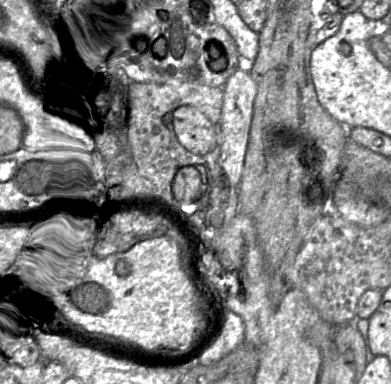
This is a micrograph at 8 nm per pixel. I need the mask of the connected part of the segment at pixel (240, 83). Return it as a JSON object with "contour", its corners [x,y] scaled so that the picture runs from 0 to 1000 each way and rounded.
{"contour":[[[619,169],[581,208],[570,227],[570,273],[565,297],[568,370],[563,383],[560,427],[593,487],[609,487],[632,388],[647,271],[657,245],[657,221],[639,190]]]}

